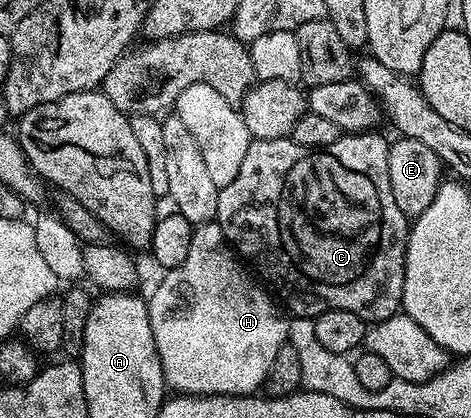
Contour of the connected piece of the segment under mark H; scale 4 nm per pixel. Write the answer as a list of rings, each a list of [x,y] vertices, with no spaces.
[[[211,221],[195,228],[187,259],[181,266],[168,269],[155,293],[149,296],[147,309],[153,342],[161,358],[166,387],[172,393],[185,396],[250,396],[262,389],[269,374],[269,362],[273,362],[277,350],[287,343],[289,320],[280,305],[253,278],[251,281],[246,271],[248,269],[227,243],[219,224]]]

